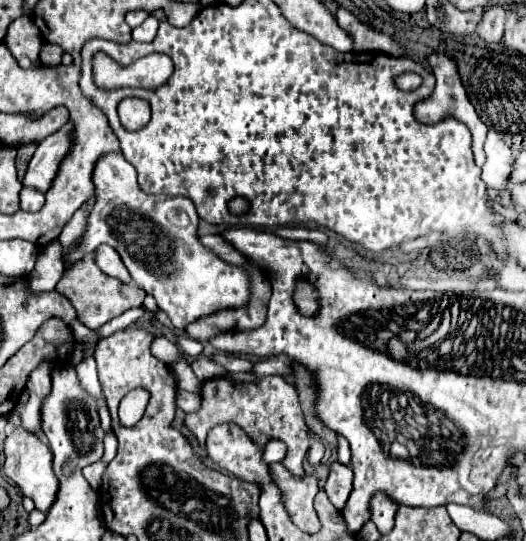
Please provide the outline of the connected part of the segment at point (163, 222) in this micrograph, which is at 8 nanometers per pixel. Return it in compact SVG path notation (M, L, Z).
M113 152L103 156L93 172L95 182L95 196L97 202L89 216L89 230L85 232L85 242L73 250L73 258L83 258L85 254L93 252L99 244L113 246L123 264L127 266L133 282L143 288L147 294L151 294L157 300L157 306L167 312L171 324L177 330L185 330L189 324L207 318L219 310L229 308L245 308L249 304L249 282L251 276L241 266L231 266L227 262L221 262L217 254L213 254L209 248L205 248L199 242L197 236L197 224L199 216L195 212L193 202L189 202L183 196L149 196L145 194L137 184L137 172L135 168L123 158L121 152Z

